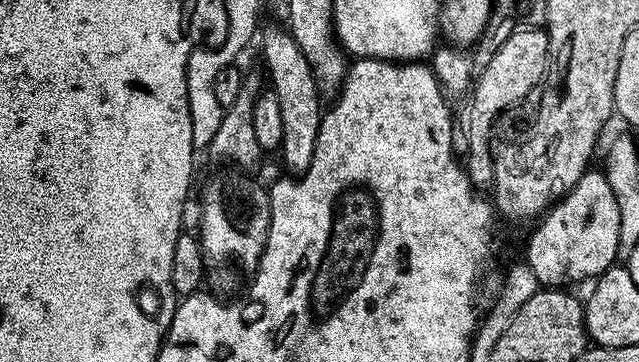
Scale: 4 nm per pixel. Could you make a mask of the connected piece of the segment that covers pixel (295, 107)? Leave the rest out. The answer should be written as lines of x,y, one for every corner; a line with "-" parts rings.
288,27
269,28
260,33
261,50
265,54
265,68
269,71
271,90
275,98
279,98
279,106
283,117
283,142
279,156
285,159
290,173
300,174
311,166
311,158
315,158
315,142
319,138
319,126
323,115
321,108
322,93
315,82
315,74
311,74
311,66
307,58
303,58
303,50
289,33

